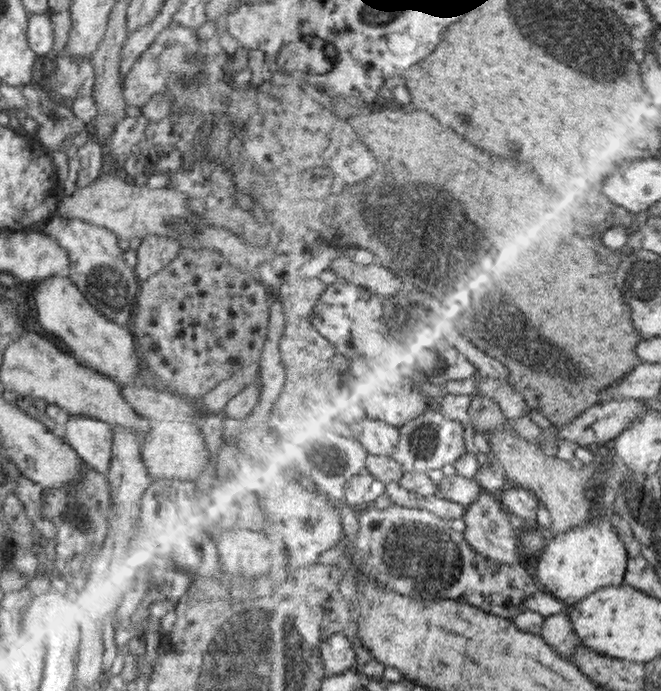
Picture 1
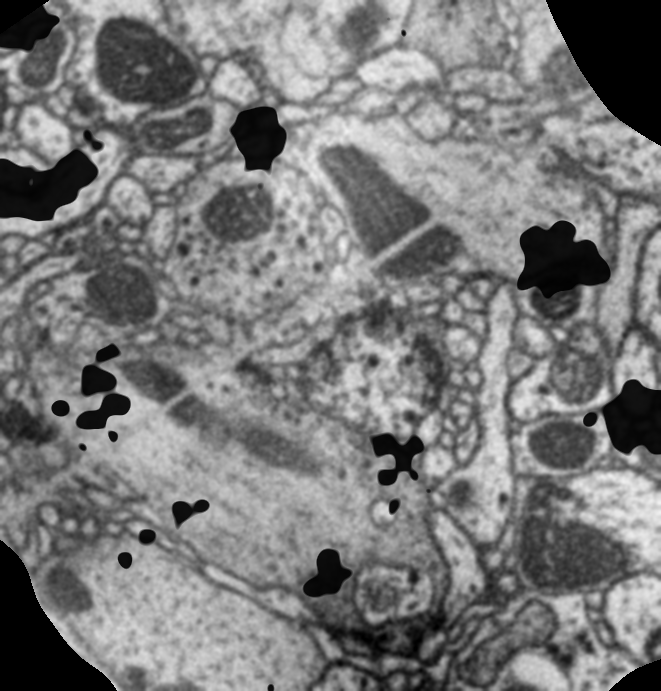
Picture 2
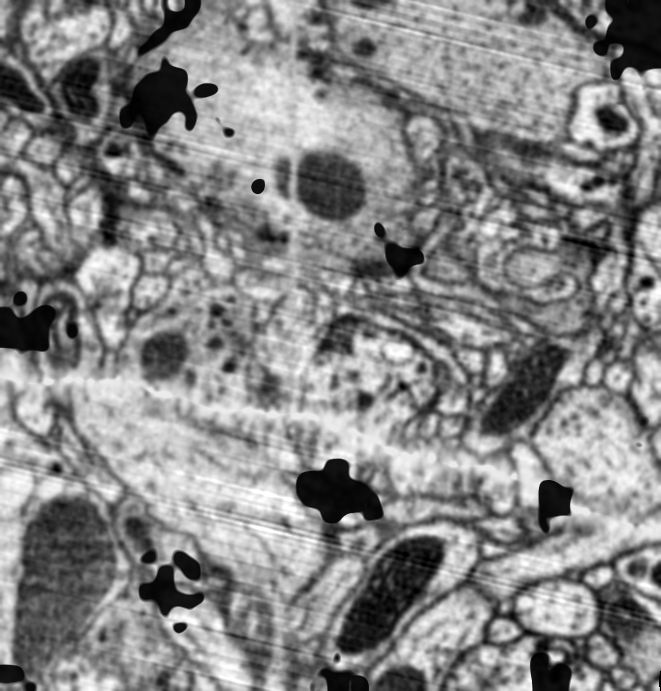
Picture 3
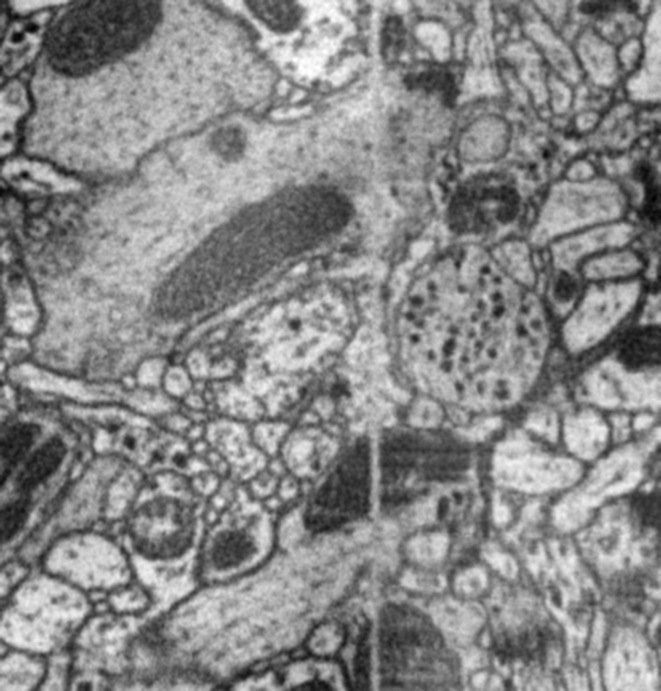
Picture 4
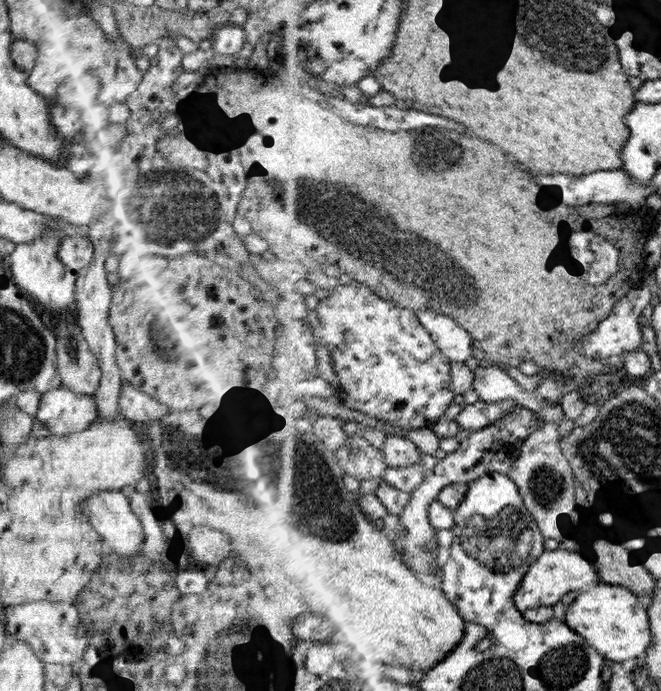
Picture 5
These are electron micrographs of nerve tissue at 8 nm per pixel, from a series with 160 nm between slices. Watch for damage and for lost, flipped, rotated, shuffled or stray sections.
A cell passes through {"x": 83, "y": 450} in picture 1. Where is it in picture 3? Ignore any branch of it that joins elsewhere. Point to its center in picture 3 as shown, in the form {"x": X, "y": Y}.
{"x": 33, "y": 411}

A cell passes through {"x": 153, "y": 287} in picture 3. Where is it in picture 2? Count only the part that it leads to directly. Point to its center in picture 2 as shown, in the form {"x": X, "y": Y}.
{"x": 157, "y": 231}

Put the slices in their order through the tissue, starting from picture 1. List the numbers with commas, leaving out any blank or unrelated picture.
1, 4, 5, 2, 3

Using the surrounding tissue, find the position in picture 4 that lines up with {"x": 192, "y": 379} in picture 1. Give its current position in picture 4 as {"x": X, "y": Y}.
{"x": 477, "y": 386}

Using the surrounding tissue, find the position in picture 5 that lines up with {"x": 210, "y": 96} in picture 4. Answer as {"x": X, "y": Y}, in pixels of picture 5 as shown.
{"x": 455, "y": 105}

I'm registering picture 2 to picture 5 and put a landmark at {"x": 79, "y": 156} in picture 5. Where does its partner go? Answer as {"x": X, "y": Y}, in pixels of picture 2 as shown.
{"x": 41, "y": 241}

